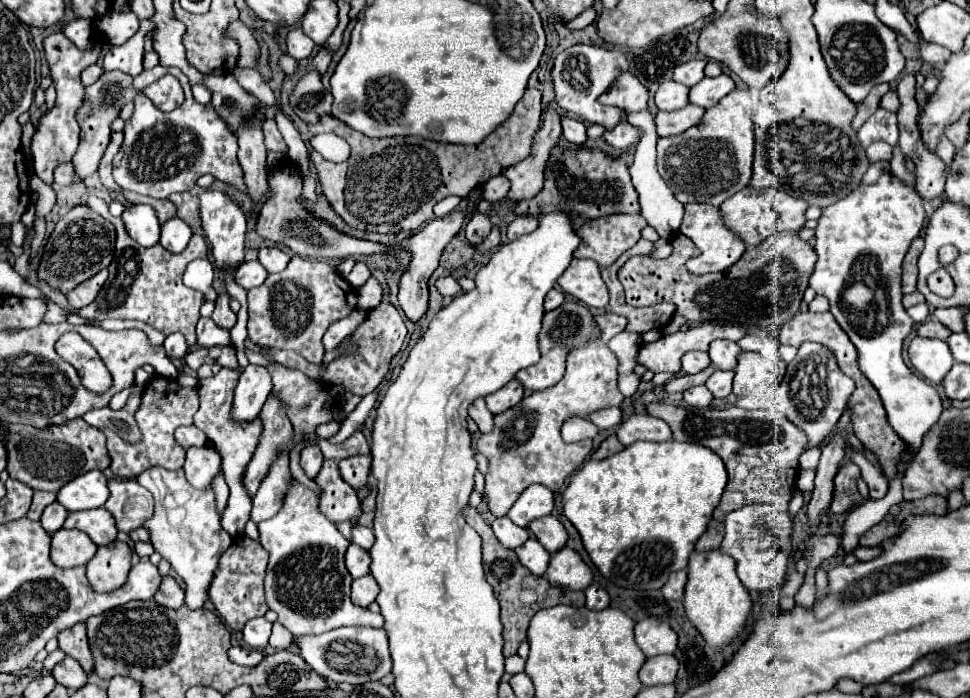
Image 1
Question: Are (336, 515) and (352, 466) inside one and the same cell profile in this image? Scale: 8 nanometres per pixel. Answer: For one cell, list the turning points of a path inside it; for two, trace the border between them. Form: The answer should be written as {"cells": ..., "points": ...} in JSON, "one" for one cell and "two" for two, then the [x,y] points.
{"cells":"two","points":[[338,462],[338,467],[342,479],[344,479],[344,481],[346,481],[348,485],[351,485],[355,490],[357,490]]}

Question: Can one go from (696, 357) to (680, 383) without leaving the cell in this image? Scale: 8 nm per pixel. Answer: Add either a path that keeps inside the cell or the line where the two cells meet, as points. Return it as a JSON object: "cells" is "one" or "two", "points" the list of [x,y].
{"cells":"two","points":[[681,372],[687,374],[701,373],[702,371],[704,371],[704,369],[707,369],[709,366],[711,366]]}

